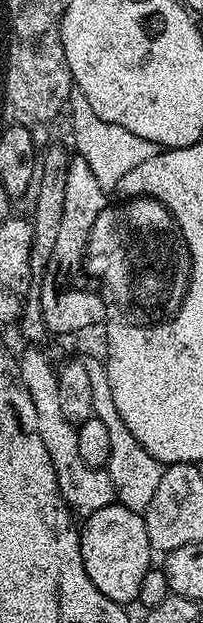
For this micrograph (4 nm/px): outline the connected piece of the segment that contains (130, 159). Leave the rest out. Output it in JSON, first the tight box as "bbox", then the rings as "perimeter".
{"bbox":[68,88,159,193],"perimeter":[[[72,88],[68,99],[68,112],[71,111],[73,123],[73,141],[77,149],[76,154],[89,164],[96,180],[100,182],[104,191],[111,193],[121,181],[121,177],[141,165],[141,162],[151,160],[157,155],[159,148],[155,142],[146,141],[145,138],[131,134],[127,129],[122,129],[112,122],[103,121],[90,108],[89,101],[78,88]]]}

